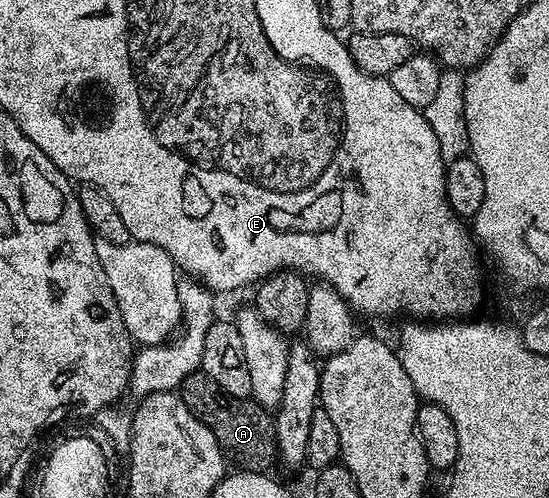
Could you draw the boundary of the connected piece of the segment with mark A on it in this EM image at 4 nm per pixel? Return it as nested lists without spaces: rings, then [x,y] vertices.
[[[200,370],[184,379],[179,394],[189,412],[195,414],[215,434],[226,459],[234,467],[247,472],[266,473],[271,470],[269,468],[277,460],[277,440],[275,422],[268,409],[249,398],[235,399],[233,395],[223,391],[213,378]]]

